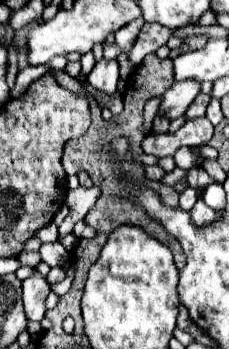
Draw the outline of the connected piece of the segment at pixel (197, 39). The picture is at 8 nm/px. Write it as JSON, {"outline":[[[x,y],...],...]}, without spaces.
{"outline":[[[190,36],[190,38],[184,40],[184,44],[178,50],[172,50],[170,52],[170,58],[176,58],[176,56],[180,56],[184,52],[190,52],[190,50],[200,50],[204,44],[206,44],[206,38],[204,36]]]}

